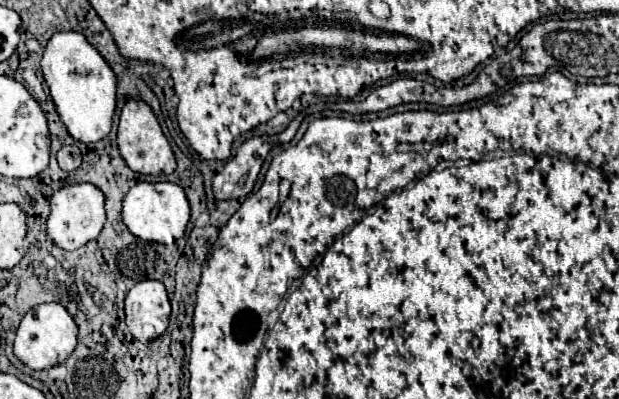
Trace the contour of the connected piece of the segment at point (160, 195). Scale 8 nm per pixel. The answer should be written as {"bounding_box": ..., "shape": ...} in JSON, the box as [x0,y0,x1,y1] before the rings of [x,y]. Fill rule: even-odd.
{"bounding_box":[122,182,190,244],"shape":[[[138,182],[132,186],[122,202],[122,222],[140,240],[174,244],[184,236],[190,220],[190,204],[184,190],[172,182]]]}

